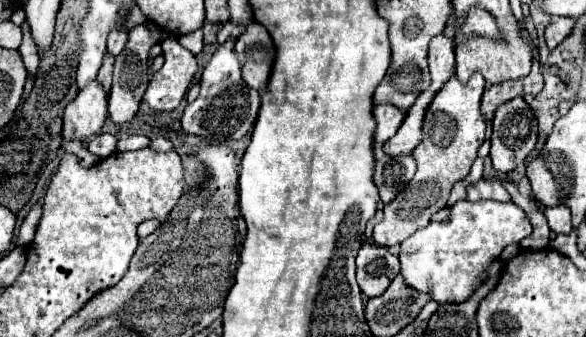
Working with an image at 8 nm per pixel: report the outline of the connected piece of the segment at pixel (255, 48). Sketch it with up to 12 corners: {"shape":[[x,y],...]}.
{"shape":[[248,24],[236,40],[246,86],[264,90],[276,56],[268,30]]}

